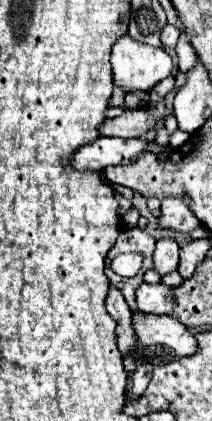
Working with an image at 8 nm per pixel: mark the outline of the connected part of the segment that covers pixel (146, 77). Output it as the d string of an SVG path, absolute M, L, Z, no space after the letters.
M124 35L112 49L114 85L124 93L150 91L172 73L172 59L164 49L136 43Z

